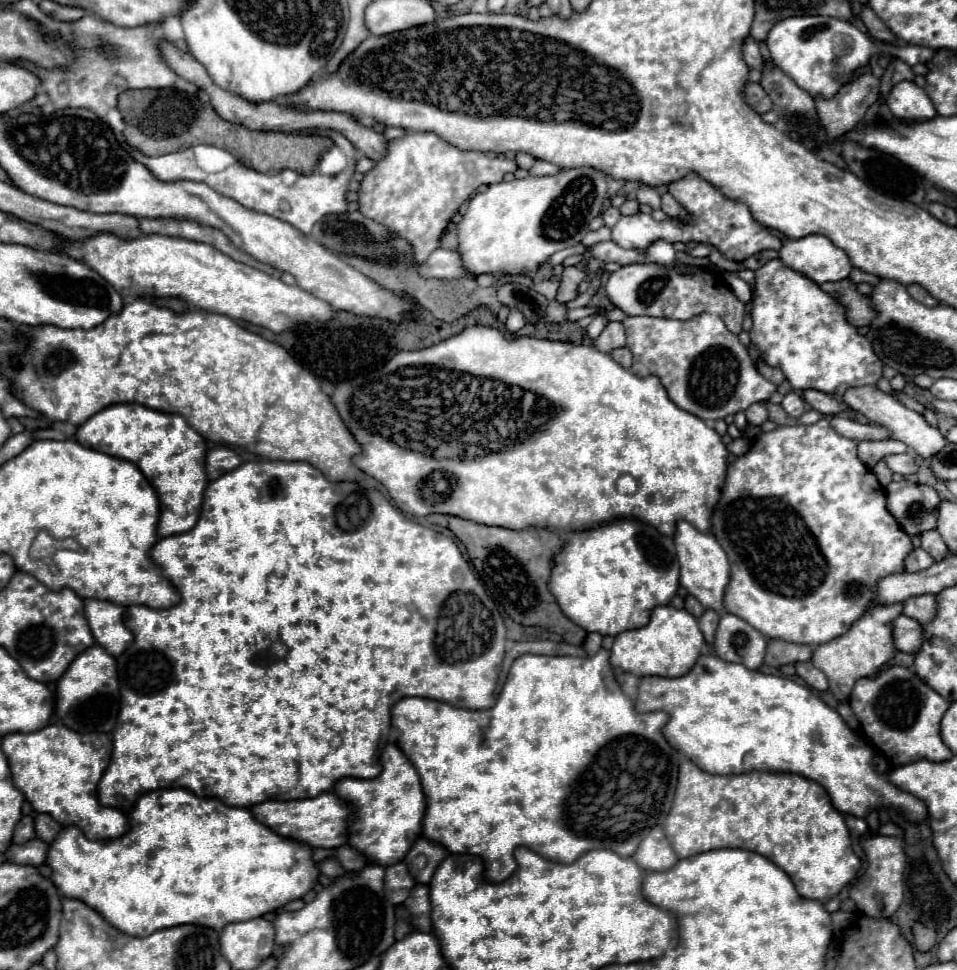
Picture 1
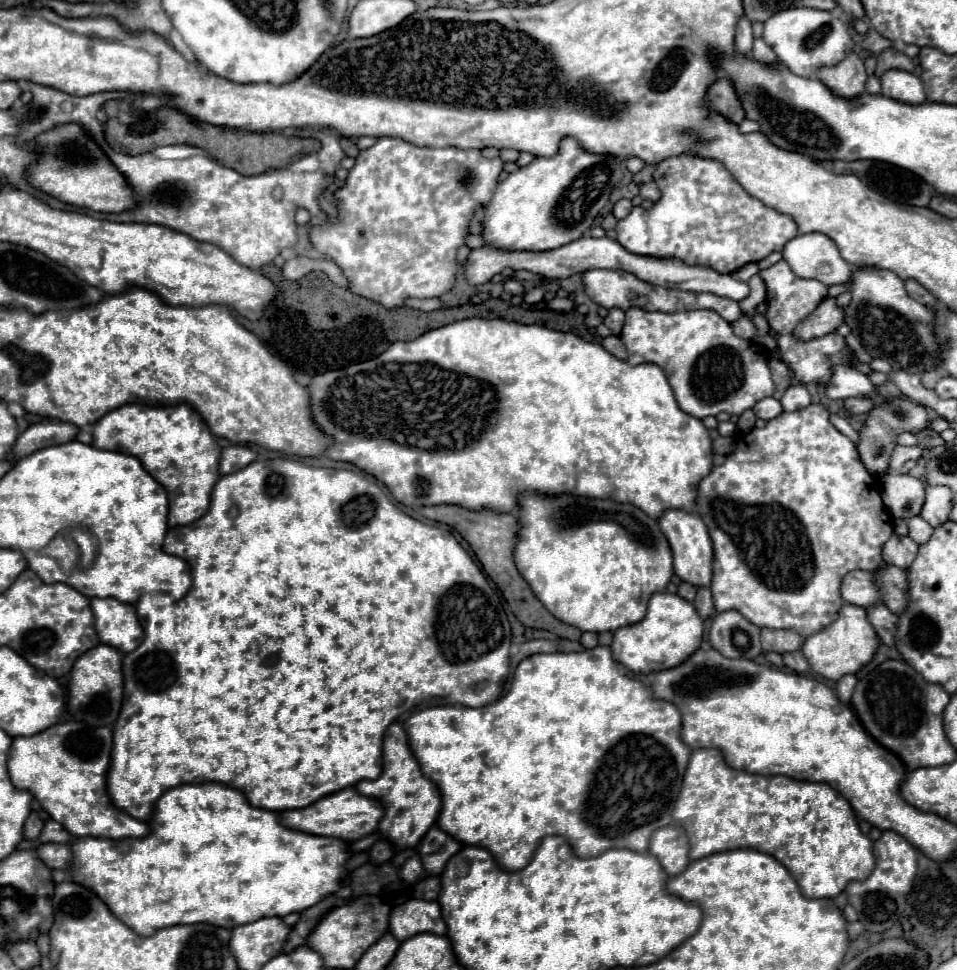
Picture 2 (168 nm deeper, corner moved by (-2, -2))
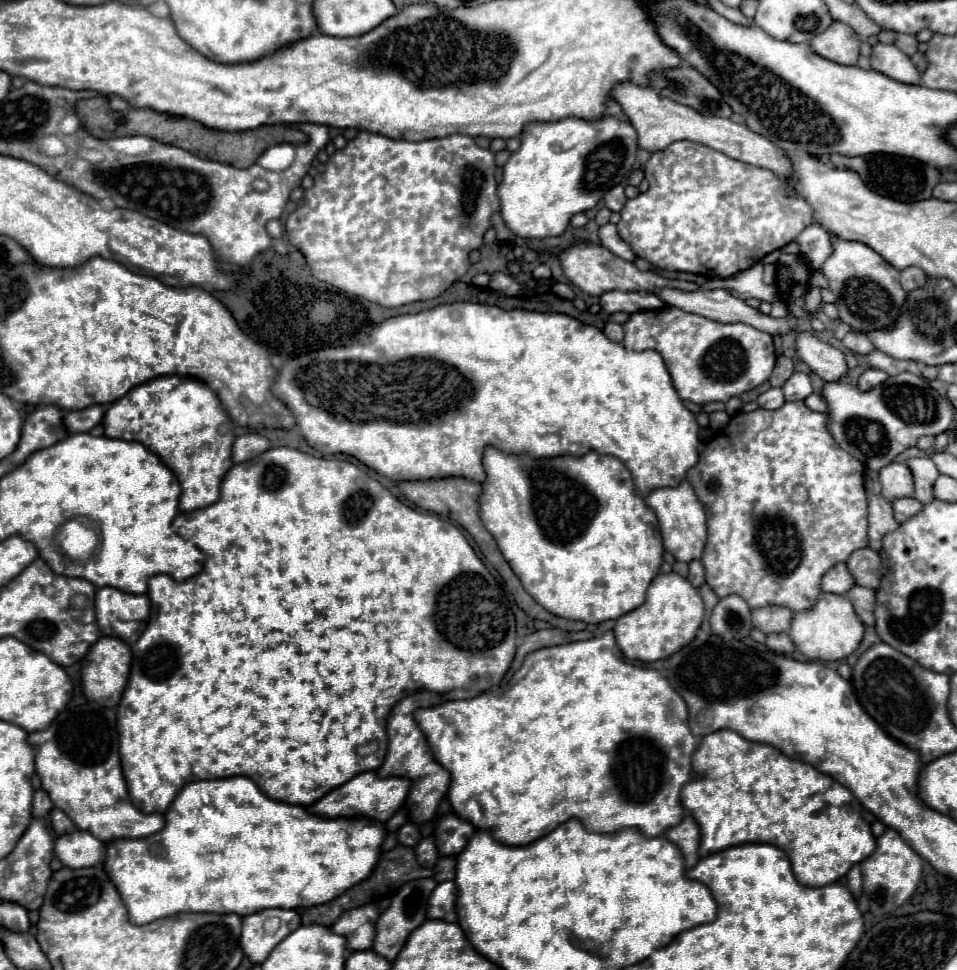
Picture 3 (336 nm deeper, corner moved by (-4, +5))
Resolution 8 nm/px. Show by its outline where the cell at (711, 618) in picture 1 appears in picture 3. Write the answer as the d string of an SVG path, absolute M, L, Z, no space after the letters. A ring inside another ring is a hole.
M691 561L689 563L689 577L687 577L689 581L691 581L691 585L695 585L697 589L701 587L701 585L705 585L705 571L703 571L703 565L699 563L699 561Z

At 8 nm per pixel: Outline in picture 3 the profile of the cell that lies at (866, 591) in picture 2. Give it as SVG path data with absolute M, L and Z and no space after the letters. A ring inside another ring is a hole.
M839 563L835 565L831 571L825 573L823 577L823 591L827 593L837 593L837 595L843 595L847 593L851 587L855 585L855 577L851 575L849 567L845 563Z

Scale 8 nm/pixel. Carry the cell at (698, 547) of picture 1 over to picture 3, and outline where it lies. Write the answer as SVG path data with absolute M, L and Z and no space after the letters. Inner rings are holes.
M683 481L679 487L667 487L667 489L655 489L651 491L649 497L645 497L645 503L655 511L657 521L659 521L659 529L661 529L661 537L663 537L663 545L665 549L683 563L691 563L691 561L699 561L703 555L703 545L707 541L707 525L705 525L705 513L703 507L699 505L691 485L687 481Z

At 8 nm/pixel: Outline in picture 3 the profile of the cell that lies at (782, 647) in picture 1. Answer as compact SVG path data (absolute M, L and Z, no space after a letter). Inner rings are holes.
M761 607L753 609L753 625L755 629L761 629L765 635L771 633L787 633L791 627L793 613L785 607Z

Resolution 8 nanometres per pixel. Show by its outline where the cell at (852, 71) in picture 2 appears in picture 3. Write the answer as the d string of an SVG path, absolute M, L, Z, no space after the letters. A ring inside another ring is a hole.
M835 21L825 33L811 41L811 49L839 65L857 65L859 59L859 35L845 23Z

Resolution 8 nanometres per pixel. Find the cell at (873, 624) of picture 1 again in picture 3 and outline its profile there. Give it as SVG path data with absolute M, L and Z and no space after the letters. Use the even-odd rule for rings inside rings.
M823 593L821 599L817 601L815 609L795 613L793 623L789 629L789 635L795 643L795 647L811 661L841 661L847 659L855 649L859 647L865 627L859 621L851 601L847 601L845 595L835 595L835 593Z

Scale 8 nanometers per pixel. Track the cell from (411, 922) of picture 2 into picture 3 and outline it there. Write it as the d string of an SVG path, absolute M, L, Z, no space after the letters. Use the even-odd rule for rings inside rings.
M445 881L439 883L427 901L427 919L441 919L447 923L455 923L455 883Z

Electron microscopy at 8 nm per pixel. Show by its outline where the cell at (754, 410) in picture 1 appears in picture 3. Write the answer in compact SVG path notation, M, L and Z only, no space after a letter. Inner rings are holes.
M771 387L769 391L765 391L763 395L759 395L757 403L763 407L763 409L779 409L785 399L783 399L783 391L777 389L777 387Z

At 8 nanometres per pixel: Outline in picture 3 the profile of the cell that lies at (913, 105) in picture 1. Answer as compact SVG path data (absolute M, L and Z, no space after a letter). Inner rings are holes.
M877 43L871 53L871 67L895 81L903 81L907 85L919 85L921 73L915 69L911 59L899 51L895 45Z

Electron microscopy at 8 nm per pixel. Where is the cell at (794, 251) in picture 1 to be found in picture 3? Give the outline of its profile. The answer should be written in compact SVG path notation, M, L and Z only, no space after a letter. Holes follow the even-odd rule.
M817 223L805 227L797 235L795 243L799 245L799 253L809 259L809 263L811 263L813 269L821 269L823 267L823 261L831 255L831 237Z

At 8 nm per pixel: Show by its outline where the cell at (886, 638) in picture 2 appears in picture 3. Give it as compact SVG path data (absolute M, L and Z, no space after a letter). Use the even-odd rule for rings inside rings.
M855 585L855 587L851 587L851 591L847 591L847 597L853 603L859 619L865 625L875 625L875 605L877 605L875 591Z

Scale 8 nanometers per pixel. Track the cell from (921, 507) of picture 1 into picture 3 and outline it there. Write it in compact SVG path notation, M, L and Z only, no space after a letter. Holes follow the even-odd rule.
M891 463L879 471L879 483L881 493L887 501L895 501L899 497L913 497L913 481L911 481L911 469L907 469L907 463Z

